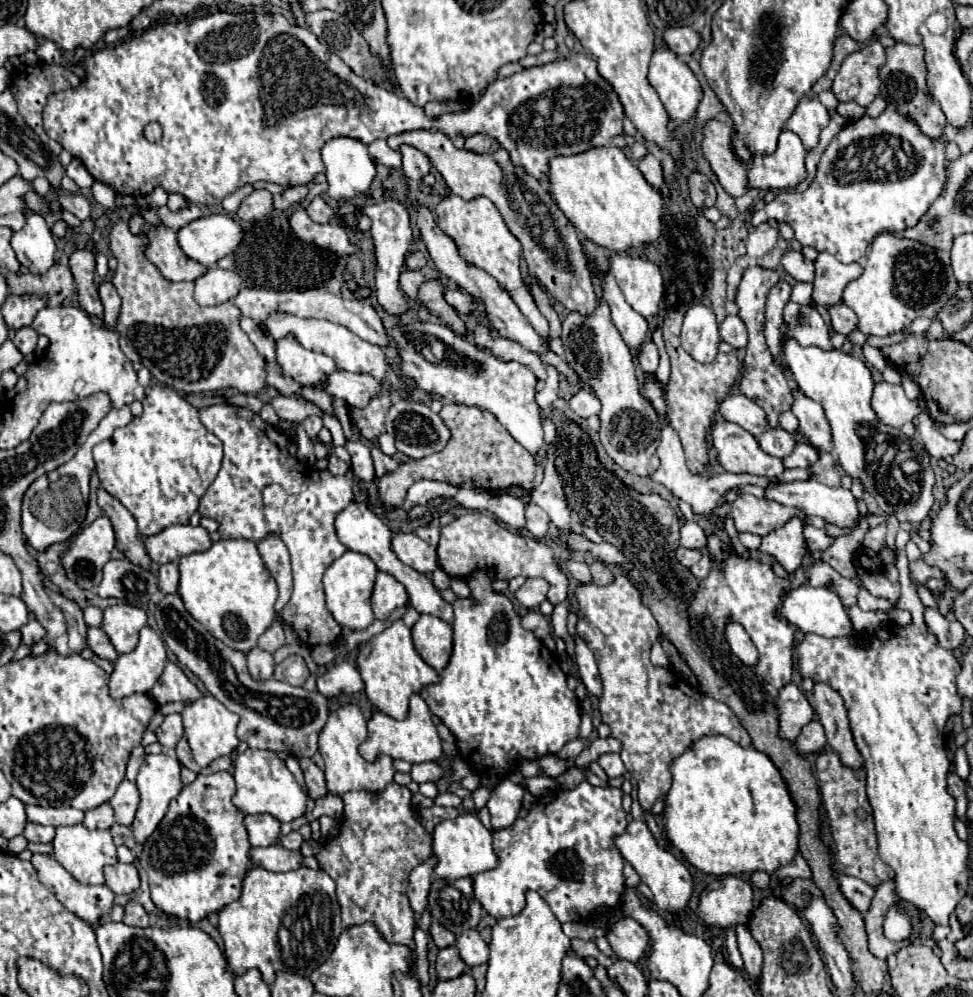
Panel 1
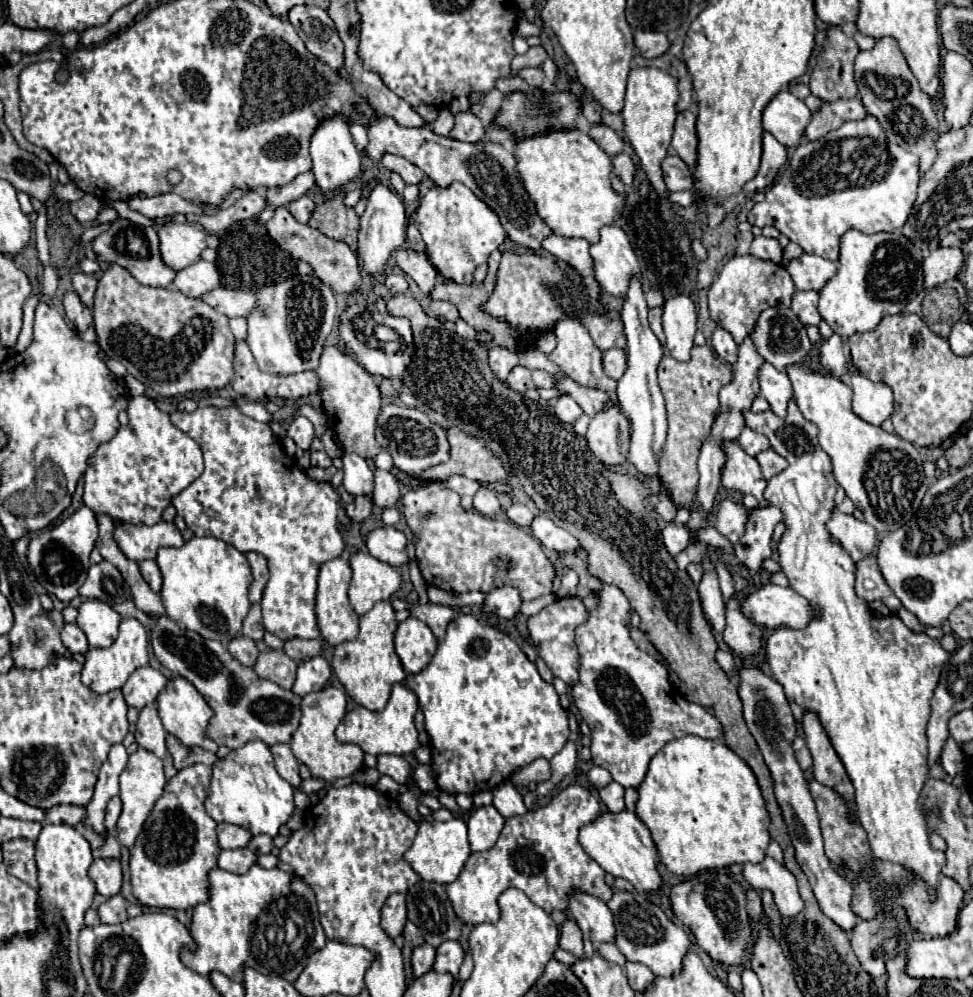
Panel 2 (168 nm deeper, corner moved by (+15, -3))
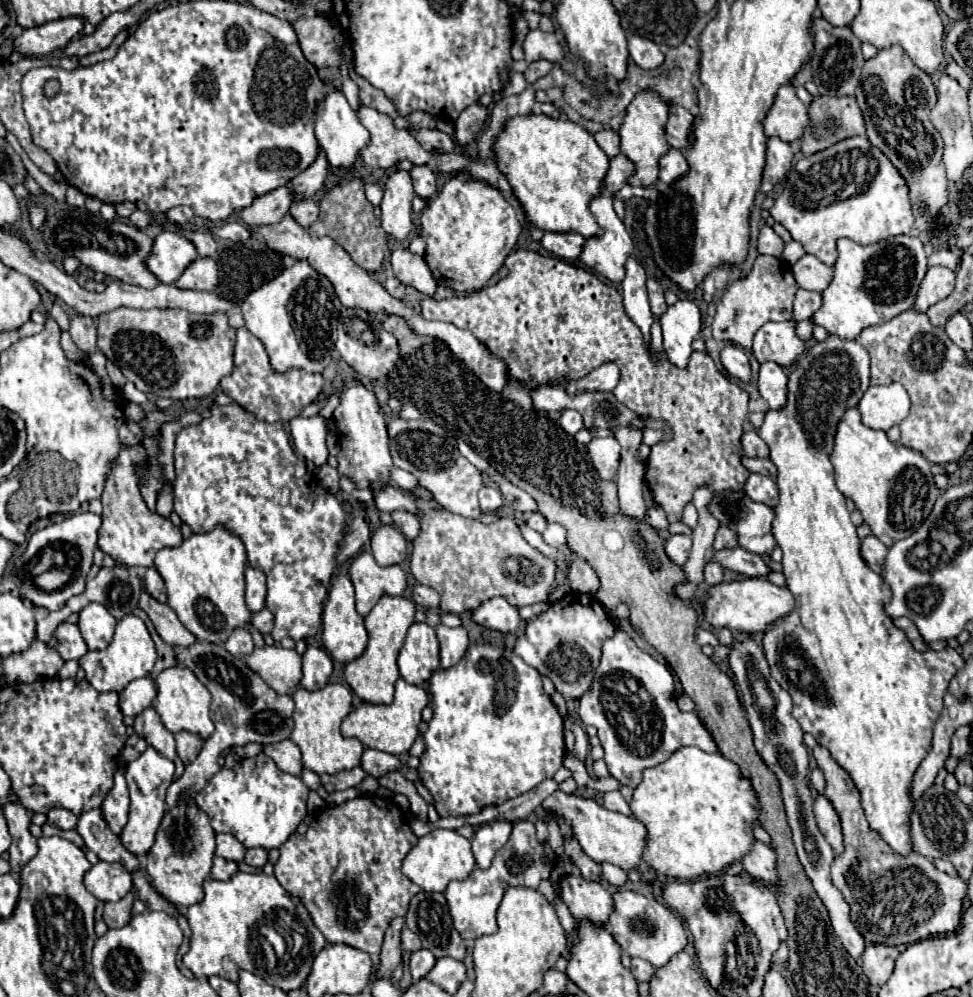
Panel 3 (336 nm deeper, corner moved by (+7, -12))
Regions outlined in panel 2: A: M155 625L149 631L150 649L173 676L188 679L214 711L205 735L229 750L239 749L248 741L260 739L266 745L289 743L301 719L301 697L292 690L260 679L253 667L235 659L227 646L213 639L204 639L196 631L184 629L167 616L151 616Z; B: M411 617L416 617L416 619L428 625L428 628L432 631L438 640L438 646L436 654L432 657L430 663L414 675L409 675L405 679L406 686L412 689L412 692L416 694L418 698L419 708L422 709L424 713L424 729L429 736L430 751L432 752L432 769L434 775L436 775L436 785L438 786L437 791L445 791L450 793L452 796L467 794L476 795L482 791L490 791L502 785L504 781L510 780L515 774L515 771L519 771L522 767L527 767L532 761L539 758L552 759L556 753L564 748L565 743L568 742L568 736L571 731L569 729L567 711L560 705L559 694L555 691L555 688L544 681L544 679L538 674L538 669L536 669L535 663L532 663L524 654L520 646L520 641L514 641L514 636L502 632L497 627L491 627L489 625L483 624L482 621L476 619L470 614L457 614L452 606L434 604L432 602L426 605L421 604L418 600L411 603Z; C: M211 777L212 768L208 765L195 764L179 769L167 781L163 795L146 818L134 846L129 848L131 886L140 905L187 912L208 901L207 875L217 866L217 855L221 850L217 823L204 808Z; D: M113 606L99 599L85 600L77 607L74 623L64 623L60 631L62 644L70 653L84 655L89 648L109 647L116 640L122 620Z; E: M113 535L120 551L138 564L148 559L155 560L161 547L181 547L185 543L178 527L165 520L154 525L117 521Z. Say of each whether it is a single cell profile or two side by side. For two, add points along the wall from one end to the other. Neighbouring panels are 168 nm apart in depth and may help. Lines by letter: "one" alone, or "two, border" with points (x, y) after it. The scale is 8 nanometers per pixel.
A: one
B: two, border (457, 614), (447, 625), (444, 637), (438, 642)
C: one
D: two, border (75, 621), (75, 624), (85, 635), (89, 647)
E: one

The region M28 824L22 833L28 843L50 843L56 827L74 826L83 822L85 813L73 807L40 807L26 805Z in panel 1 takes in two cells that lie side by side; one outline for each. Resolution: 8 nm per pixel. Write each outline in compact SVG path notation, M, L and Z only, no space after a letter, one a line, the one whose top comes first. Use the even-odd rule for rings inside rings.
M26 805L27 818L31 823L51 826L74 826L83 822L85 813L73 807L40 807Z
M28 821L22 836L27 838L28 843L50 843L55 838L56 826L36 824Z

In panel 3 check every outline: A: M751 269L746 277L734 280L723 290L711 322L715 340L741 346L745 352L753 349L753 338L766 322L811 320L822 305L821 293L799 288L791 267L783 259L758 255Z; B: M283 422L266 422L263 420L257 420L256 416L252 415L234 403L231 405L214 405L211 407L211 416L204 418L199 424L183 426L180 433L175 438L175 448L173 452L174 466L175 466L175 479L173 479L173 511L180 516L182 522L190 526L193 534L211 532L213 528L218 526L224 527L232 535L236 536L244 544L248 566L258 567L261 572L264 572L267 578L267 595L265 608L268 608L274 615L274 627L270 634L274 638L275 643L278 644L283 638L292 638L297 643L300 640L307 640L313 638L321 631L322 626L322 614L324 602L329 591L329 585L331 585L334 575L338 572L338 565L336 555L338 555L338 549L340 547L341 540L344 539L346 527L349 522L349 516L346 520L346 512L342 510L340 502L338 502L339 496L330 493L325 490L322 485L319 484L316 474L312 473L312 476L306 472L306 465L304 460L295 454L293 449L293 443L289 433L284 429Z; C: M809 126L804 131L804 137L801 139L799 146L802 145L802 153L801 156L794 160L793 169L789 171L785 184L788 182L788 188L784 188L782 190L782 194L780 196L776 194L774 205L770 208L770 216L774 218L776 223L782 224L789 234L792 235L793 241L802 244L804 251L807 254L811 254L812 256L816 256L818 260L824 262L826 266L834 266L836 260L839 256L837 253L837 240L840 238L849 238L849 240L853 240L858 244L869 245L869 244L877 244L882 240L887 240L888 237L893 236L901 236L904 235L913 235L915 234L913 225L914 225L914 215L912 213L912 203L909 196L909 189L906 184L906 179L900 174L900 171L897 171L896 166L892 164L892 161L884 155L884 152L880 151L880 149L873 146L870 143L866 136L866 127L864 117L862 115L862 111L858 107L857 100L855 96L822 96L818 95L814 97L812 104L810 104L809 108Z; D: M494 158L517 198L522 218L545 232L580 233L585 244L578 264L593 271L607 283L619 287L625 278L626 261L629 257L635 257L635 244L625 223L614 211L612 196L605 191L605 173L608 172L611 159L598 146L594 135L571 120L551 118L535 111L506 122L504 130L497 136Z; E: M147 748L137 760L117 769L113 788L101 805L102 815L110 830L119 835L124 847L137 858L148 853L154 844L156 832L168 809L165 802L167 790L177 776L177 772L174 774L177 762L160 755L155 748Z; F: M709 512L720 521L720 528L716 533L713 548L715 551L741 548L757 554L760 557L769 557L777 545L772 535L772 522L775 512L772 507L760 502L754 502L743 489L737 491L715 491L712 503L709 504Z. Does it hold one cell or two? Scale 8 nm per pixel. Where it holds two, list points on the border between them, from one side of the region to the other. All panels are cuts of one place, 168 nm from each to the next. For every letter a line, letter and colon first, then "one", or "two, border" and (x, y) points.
A: two, border (799, 288), (795, 292), (792, 301), (793, 318)
B: one
C: two, border (865, 135), (850, 135), (847, 138), (836, 141), (829, 147), (801, 156)
D: two, border (605, 193), (595, 196), (588, 205), (600, 229), (600, 234), (585, 239)
E: two, border (124, 768), (129, 805), (127, 821), (119, 835)
F: two, border (721, 525), (729, 526), (735, 532), (739, 544)

